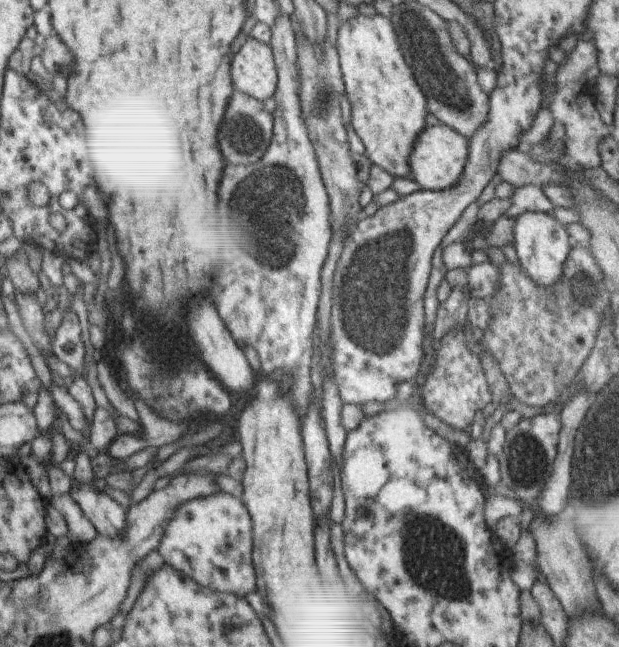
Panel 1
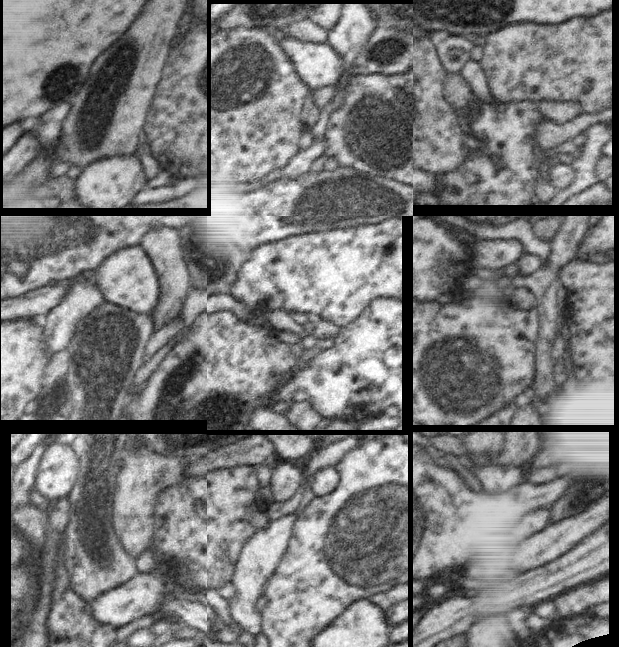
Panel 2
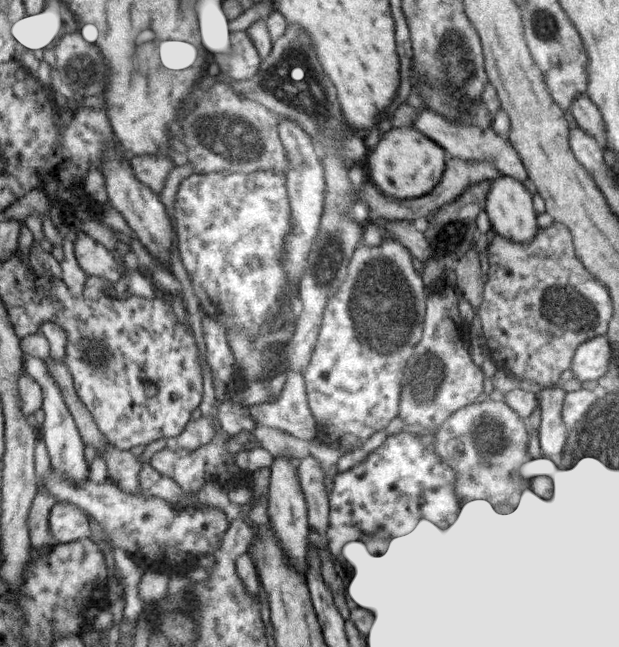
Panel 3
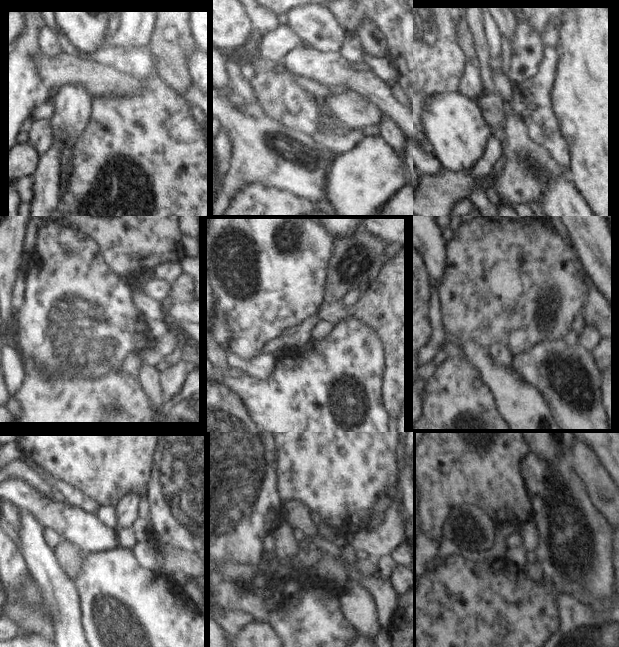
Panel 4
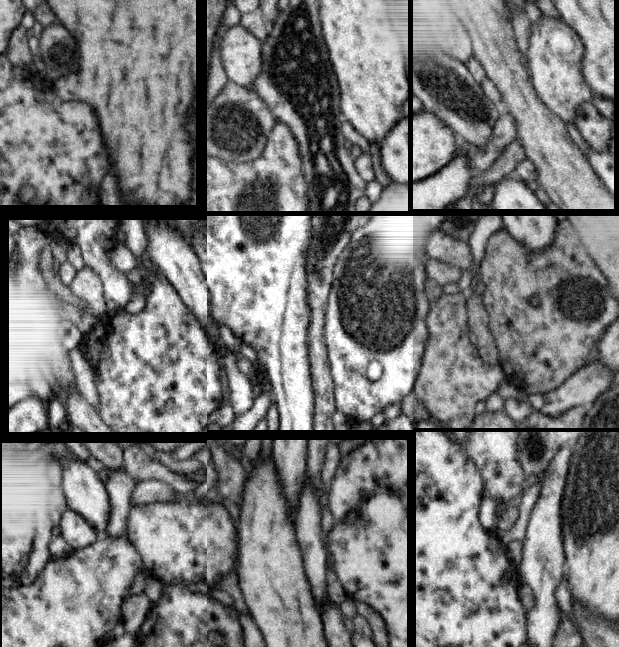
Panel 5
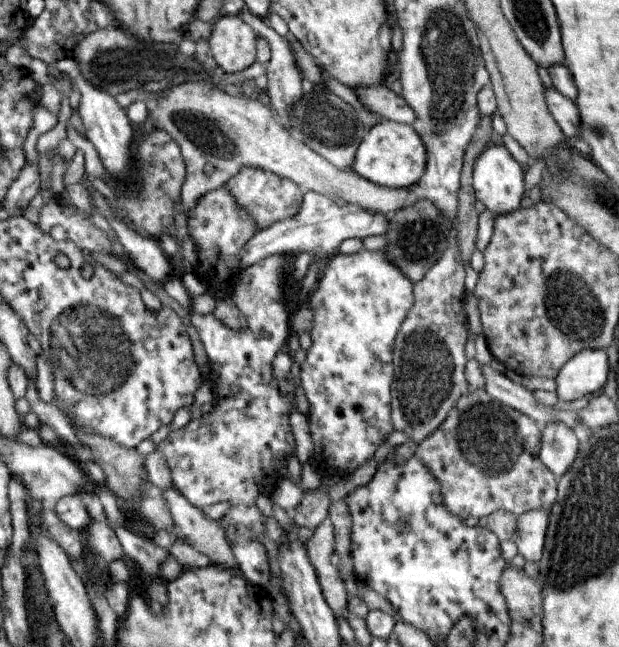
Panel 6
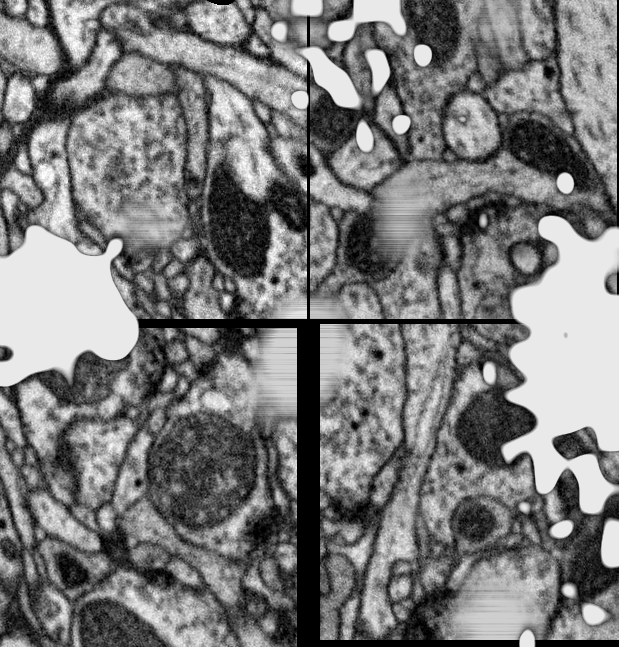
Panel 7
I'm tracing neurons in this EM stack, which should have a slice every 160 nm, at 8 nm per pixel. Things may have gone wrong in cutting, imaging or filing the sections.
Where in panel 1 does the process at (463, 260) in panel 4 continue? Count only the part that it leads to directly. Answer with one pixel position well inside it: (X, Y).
(540, 336)

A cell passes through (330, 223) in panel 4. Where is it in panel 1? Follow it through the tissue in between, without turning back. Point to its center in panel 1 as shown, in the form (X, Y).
(440, 153)

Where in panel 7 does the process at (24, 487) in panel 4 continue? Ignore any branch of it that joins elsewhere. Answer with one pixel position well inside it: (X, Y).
(50, 518)

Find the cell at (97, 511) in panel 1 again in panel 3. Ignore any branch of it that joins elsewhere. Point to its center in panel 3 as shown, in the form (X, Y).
(66, 449)

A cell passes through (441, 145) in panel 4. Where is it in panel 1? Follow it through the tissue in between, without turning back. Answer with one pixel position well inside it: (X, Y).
(541, 243)

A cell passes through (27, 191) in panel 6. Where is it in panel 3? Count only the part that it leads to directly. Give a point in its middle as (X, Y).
(1, 245)

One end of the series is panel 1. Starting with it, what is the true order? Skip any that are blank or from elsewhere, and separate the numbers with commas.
1, 5, 3, 6, 2, 7, 4

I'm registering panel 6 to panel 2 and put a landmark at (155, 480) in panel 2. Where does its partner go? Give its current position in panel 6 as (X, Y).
(196, 128)

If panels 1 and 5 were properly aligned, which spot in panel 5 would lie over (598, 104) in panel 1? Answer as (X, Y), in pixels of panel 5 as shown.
(592, 97)

